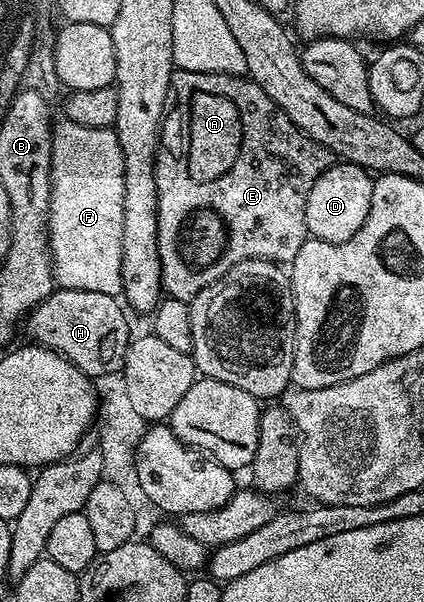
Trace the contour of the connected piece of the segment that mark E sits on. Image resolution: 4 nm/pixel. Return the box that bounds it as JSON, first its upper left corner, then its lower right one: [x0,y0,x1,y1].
[157,72,335,302]

